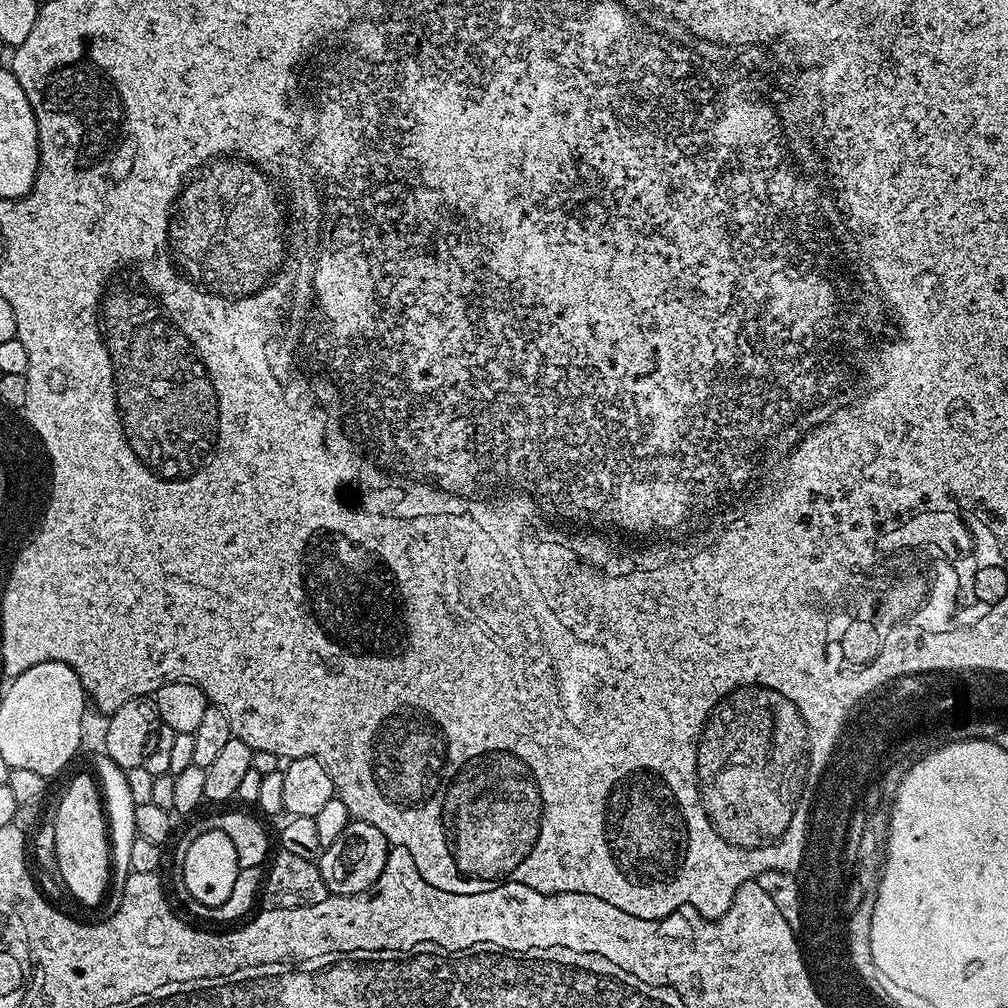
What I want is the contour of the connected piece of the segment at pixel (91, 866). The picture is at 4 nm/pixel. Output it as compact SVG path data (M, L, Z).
M76 776L69 782L51 823L54 826L59 879L64 879L69 894L78 903L92 908L110 888L110 837L106 831L104 801L97 781L88 776Z

